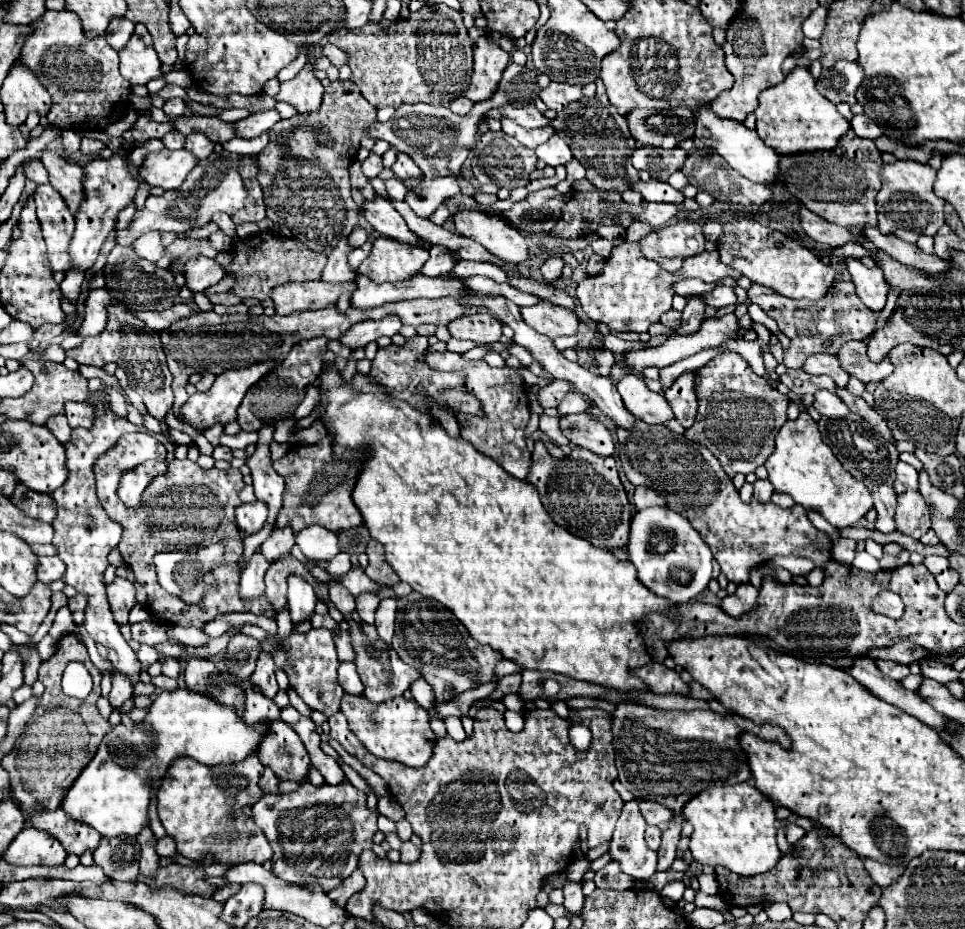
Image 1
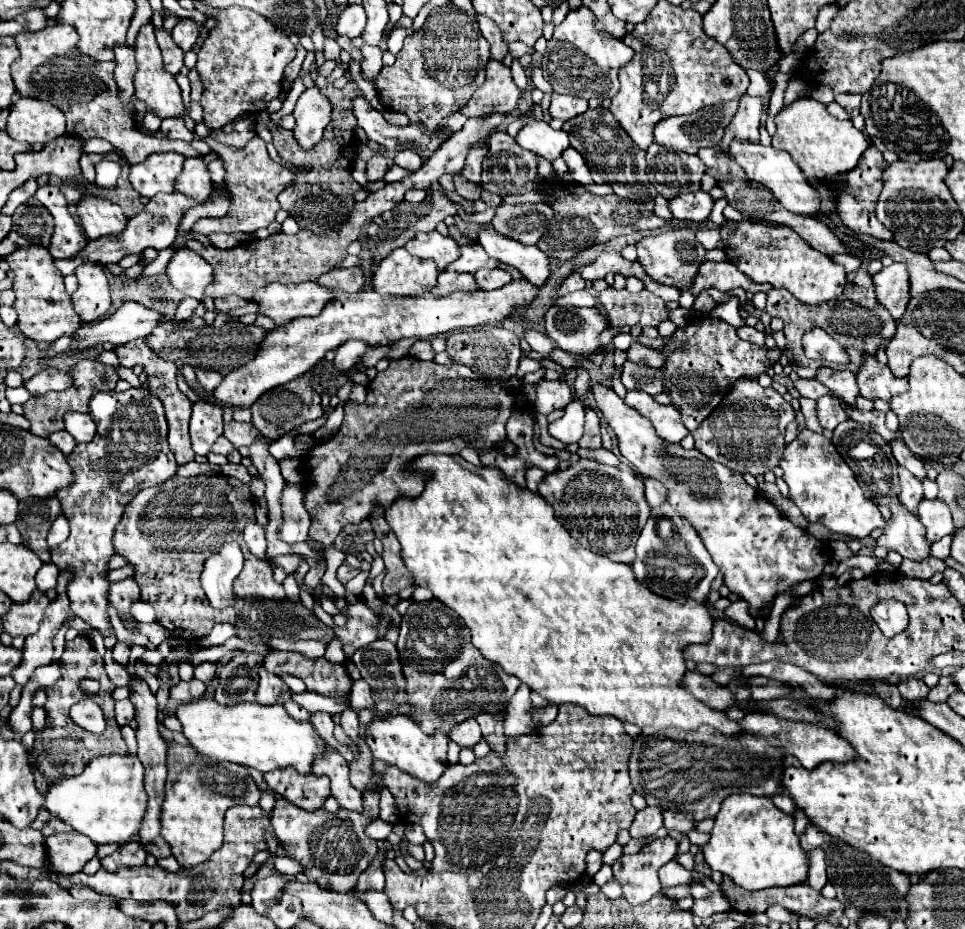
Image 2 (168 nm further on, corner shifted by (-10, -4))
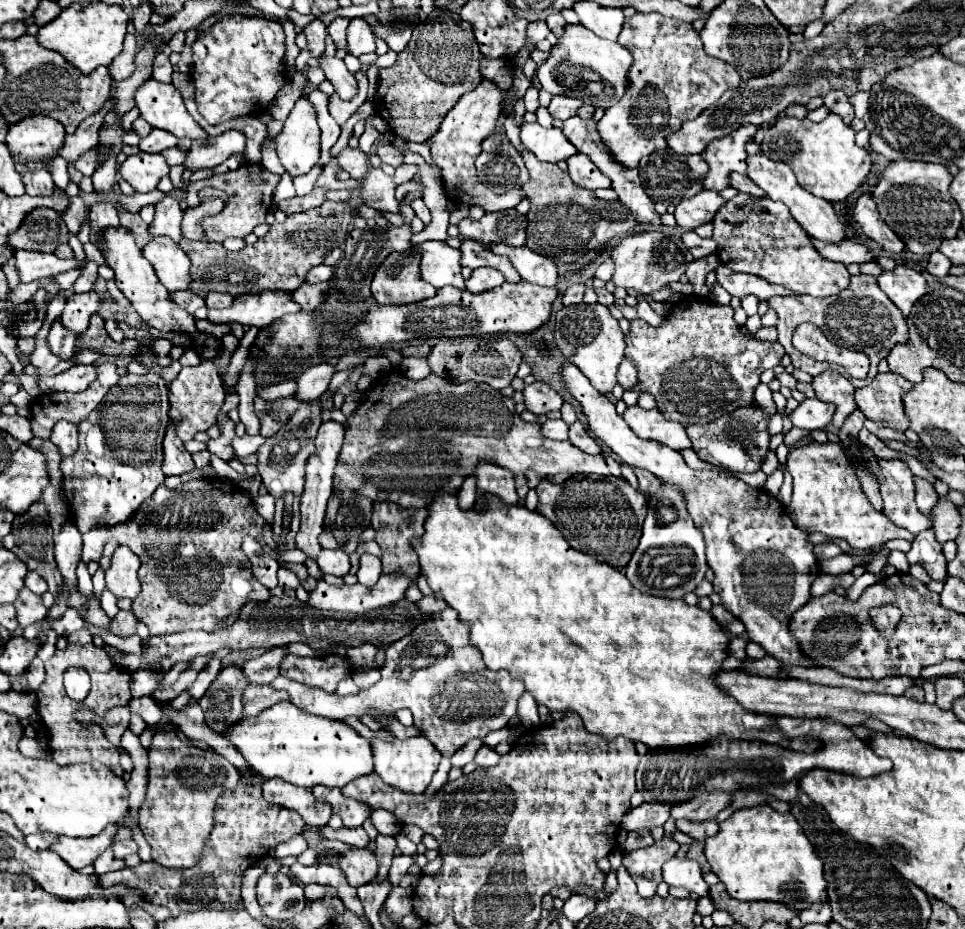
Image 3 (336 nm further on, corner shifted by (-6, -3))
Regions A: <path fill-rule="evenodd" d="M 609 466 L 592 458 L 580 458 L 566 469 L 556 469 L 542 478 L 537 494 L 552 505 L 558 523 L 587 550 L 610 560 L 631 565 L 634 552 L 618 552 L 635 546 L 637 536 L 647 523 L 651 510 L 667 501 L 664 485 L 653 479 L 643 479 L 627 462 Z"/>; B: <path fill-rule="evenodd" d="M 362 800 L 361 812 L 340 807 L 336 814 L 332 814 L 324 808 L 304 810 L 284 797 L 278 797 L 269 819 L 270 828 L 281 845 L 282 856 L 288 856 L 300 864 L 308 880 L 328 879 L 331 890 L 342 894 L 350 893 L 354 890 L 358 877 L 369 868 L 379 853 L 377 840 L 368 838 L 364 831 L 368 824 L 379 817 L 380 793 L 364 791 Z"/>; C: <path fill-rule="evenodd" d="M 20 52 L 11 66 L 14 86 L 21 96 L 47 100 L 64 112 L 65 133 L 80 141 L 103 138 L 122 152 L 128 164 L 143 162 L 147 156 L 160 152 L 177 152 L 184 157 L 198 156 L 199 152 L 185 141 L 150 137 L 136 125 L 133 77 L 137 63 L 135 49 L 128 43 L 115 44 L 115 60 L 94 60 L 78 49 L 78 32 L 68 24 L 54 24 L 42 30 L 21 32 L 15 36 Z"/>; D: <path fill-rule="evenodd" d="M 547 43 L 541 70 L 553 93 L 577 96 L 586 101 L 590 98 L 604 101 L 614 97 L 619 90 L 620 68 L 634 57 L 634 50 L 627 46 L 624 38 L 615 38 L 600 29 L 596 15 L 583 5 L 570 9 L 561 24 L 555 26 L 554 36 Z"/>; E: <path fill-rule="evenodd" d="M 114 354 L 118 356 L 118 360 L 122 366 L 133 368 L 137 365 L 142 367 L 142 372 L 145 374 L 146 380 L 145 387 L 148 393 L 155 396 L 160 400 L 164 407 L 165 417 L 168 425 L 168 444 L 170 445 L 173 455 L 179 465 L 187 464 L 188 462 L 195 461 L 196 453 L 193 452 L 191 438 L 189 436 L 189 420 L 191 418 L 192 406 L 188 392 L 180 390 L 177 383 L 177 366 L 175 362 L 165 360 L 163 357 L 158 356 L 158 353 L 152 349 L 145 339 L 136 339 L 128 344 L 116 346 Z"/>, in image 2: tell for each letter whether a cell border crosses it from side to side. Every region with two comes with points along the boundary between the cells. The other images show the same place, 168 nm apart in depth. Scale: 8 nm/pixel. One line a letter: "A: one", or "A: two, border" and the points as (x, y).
A: two, border (644, 479), (644, 498), (651, 509)
B: one
C: two, border (115, 60), (114, 81), (120, 90), (121, 100), (125, 104), (132, 100)
D: one
E: one

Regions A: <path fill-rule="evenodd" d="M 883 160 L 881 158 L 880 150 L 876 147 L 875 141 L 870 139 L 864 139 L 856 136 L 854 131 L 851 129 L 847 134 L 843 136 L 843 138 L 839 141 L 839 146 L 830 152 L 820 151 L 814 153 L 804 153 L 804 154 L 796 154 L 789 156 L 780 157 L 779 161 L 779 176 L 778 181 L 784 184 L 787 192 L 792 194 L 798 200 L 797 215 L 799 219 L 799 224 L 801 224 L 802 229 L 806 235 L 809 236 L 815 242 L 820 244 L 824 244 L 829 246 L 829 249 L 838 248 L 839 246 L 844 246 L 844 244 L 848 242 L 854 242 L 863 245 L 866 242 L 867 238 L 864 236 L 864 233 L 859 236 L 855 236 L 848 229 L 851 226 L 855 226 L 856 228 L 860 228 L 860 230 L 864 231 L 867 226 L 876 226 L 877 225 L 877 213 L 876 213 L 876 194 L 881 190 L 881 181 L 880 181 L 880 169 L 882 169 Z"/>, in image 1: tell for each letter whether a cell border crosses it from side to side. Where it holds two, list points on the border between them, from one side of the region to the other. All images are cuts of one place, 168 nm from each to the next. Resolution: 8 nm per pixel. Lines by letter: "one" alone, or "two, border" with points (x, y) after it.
A: two, border (800, 206), (807, 207), (823, 219), (848, 227)

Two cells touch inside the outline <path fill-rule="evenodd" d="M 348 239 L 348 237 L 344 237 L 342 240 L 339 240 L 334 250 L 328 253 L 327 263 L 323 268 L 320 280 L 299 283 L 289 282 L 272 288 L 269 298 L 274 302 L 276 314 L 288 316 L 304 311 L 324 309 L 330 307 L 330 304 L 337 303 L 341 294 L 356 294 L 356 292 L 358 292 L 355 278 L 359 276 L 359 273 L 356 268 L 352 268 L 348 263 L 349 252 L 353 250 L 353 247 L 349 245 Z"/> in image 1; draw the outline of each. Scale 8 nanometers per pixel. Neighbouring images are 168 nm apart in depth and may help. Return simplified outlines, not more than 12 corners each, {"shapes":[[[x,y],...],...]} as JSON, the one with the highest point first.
{"shapes":[[[348,237],[328,253],[323,282],[355,282],[358,270],[348,263]],[[289,282],[269,298],[280,316],[335,304],[355,282]]]}

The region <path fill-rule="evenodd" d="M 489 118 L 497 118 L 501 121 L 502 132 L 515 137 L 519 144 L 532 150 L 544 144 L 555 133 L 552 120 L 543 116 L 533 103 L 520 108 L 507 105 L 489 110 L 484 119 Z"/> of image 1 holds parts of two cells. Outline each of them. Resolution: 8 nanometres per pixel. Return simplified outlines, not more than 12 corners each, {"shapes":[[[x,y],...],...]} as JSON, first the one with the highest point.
{"shapes":[[[533,103],[489,110],[484,119],[513,119],[527,129],[552,124]],[[502,118],[502,132],[535,150],[555,133],[552,125],[527,129]]]}

